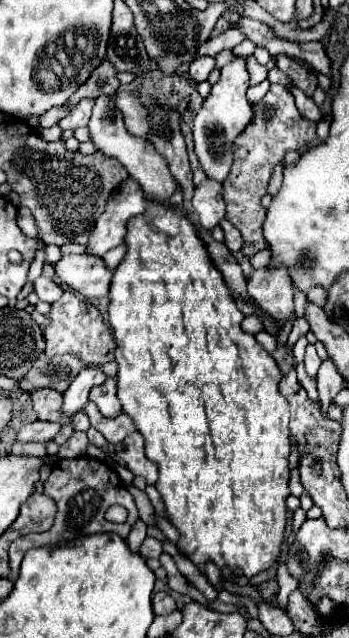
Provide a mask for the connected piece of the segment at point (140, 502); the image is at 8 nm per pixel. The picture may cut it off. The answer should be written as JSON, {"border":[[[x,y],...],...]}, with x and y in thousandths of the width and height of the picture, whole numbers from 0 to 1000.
{"border":[[[370,759],[364,768],[381,774],[387,781],[387,793],[398,799],[398,812],[415,818],[415,821],[444,821],[444,812],[438,812],[438,793],[421,781],[421,774],[410,768],[398,768],[387,759]]]}

